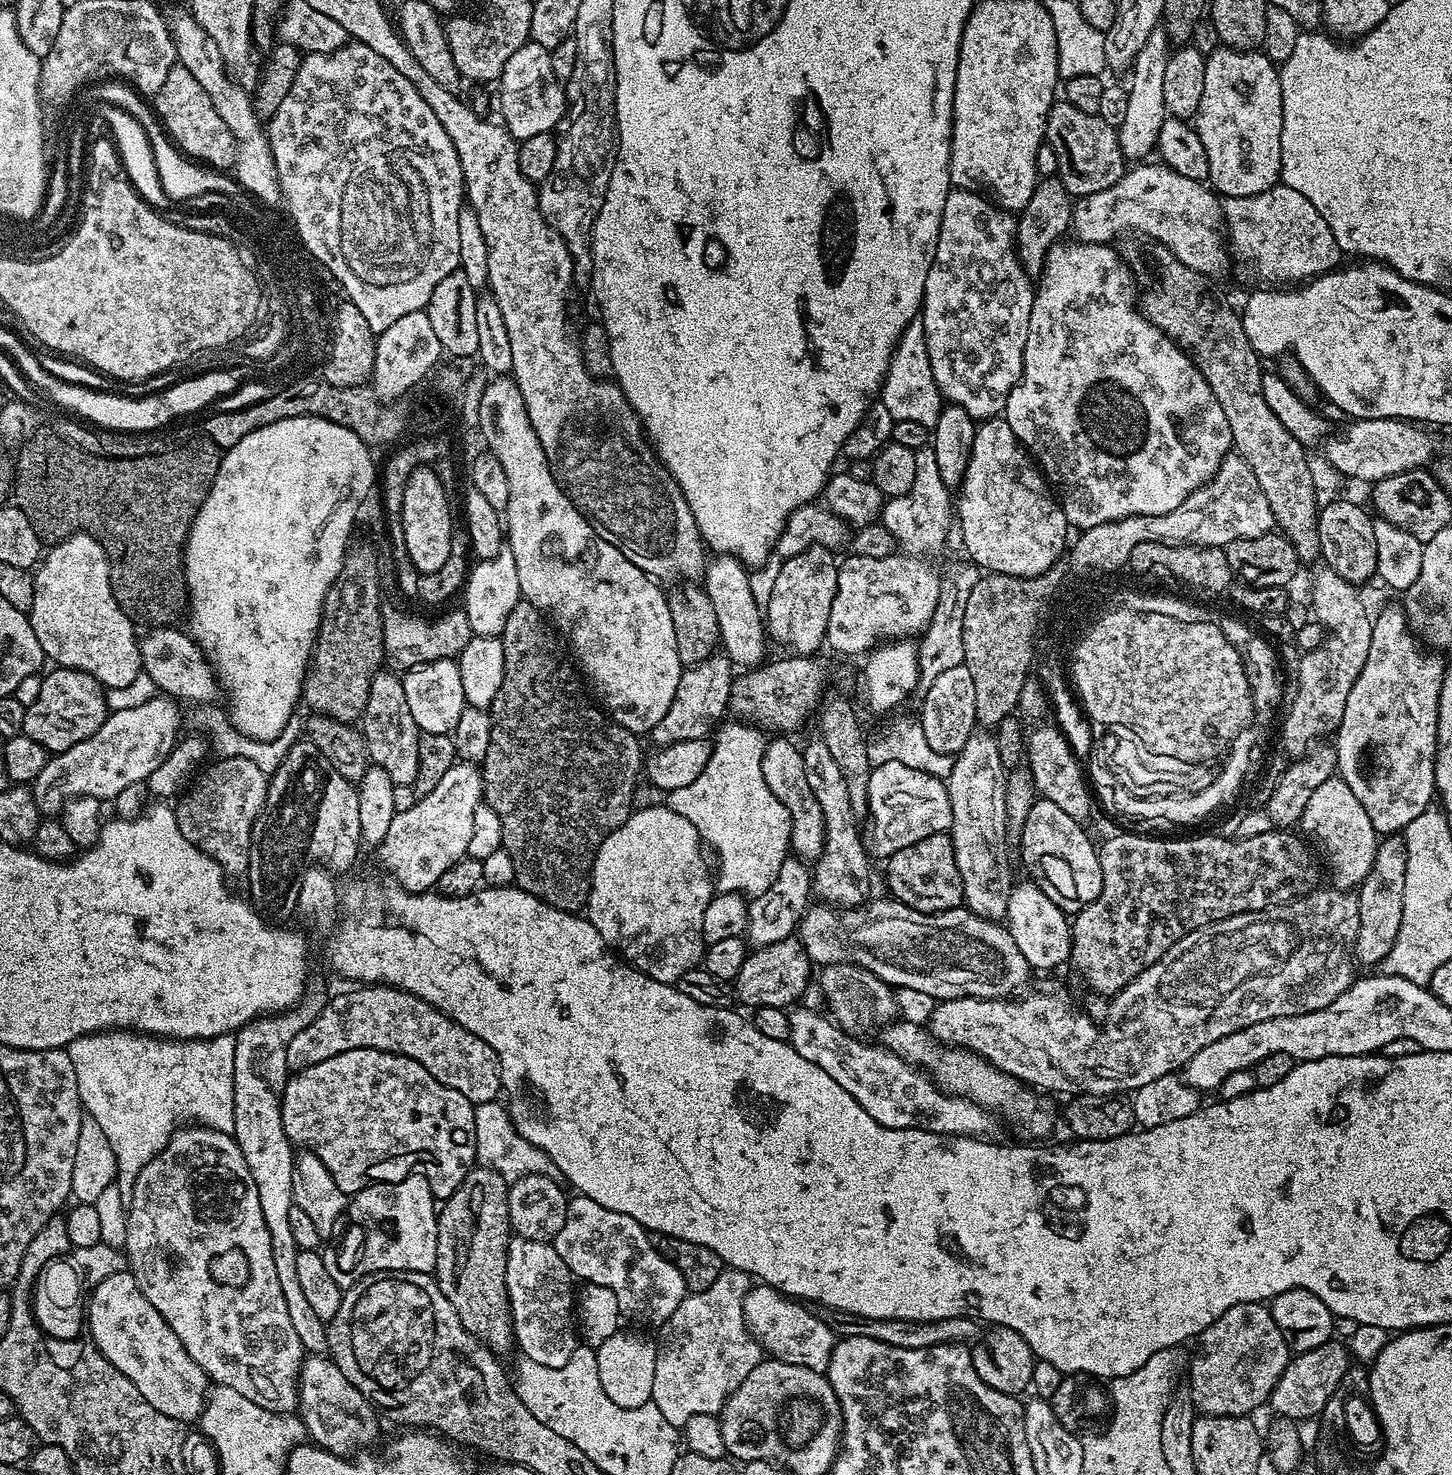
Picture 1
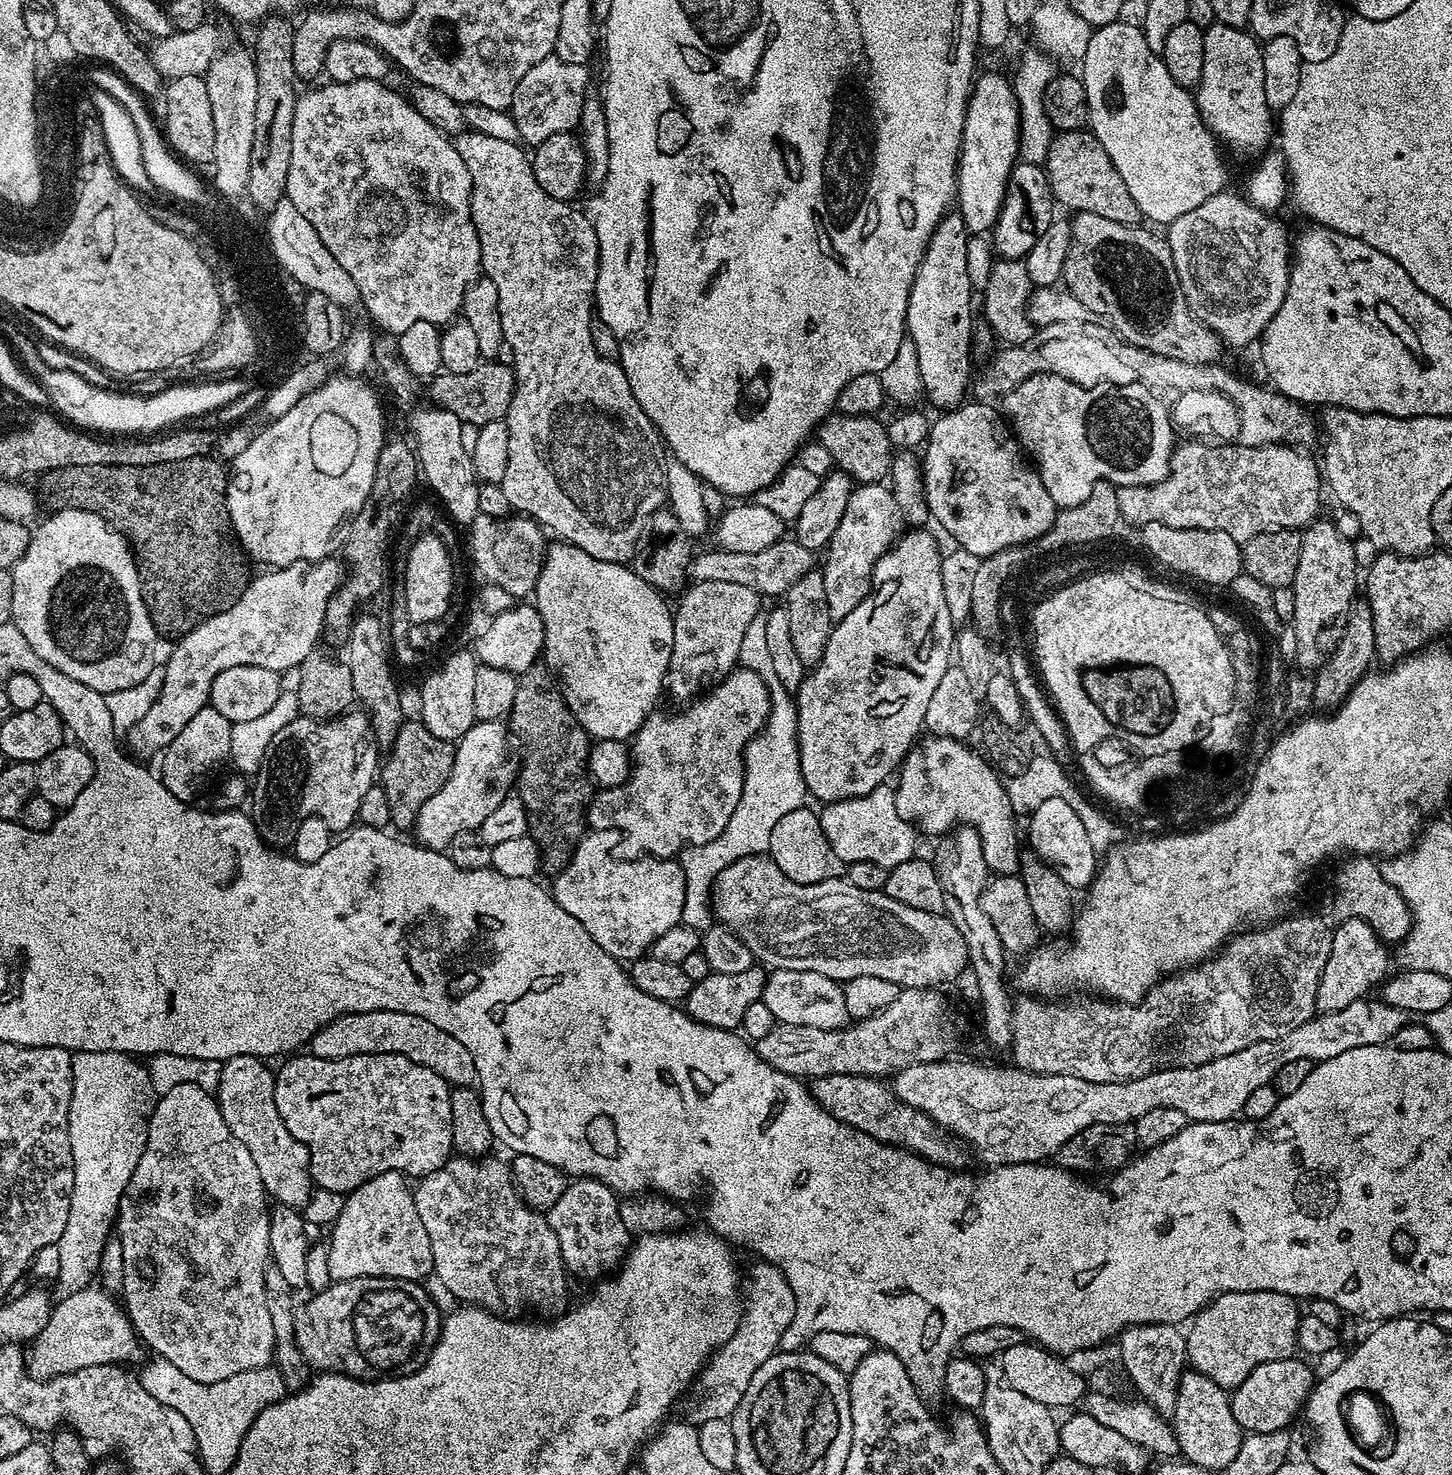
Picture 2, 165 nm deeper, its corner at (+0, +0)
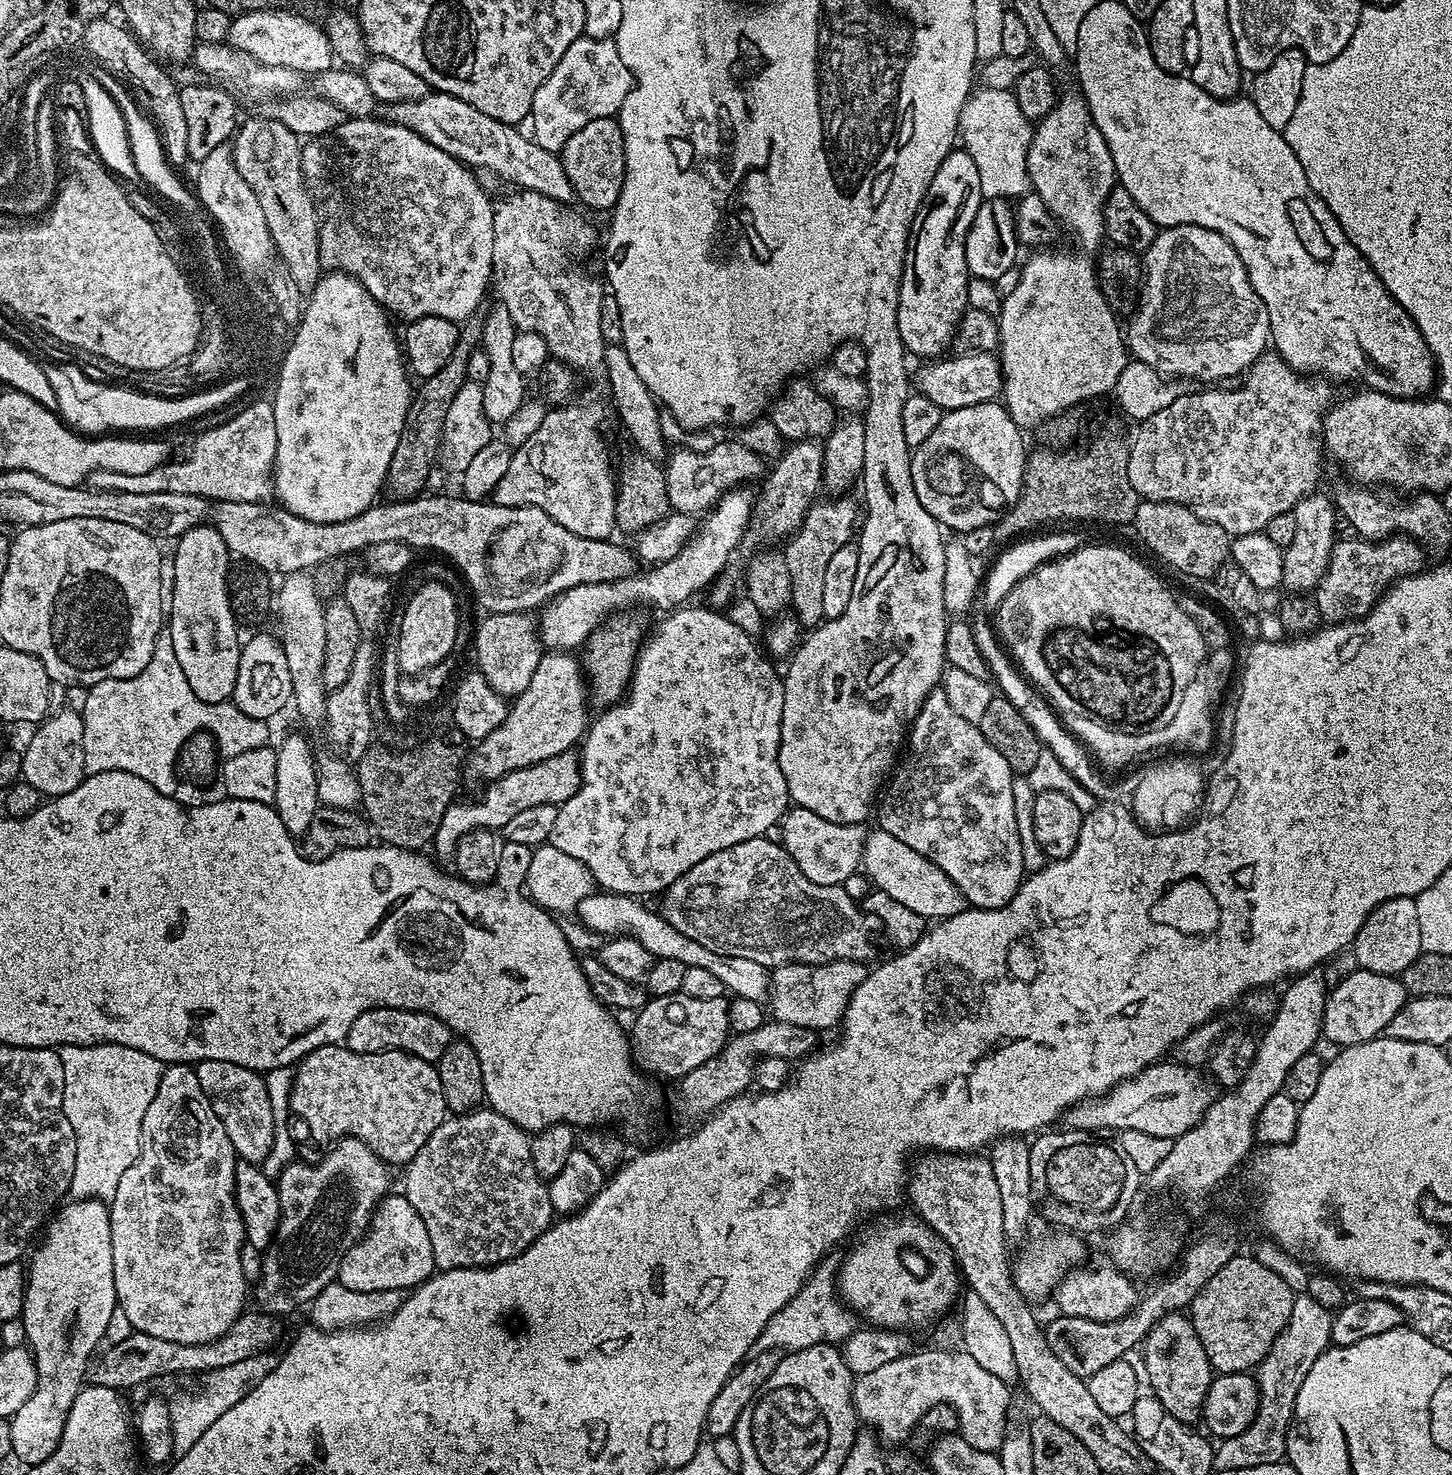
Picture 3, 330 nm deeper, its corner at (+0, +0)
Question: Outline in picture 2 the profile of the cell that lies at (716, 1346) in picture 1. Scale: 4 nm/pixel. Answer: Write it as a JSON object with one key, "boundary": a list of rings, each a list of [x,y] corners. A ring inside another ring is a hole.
{"boundary":[[[756,1262],[748,1276],[748,1298],[746,1294],[740,1324],[732,1336],[713,1351],[687,1389],[682,1400],[683,1419],[698,1426],[713,1418],[726,1420],[733,1416],[756,1371],[780,1348],[782,1334],[792,1324],[795,1313],[796,1295],[790,1290],[790,1282],[786,1282],[782,1270],[767,1262]]]}

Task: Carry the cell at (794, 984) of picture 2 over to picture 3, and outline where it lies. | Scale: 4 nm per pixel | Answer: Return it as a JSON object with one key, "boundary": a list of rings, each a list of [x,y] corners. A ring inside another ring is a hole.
{"boundary":[[[596,890],[579,903],[576,916],[588,929],[604,934],[603,936],[631,936],[645,946],[653,959],[671,958],[679,960],[686,967],[700,967],[710,971],[720,979],[733,997],[749,998],[760,1003],[769,997],[771,975],[764,964],[737,955],[714,954],[712,950],[707,950],[706,946],[682,934],[680,930],[675,930],[661,913],[654,913],[643,904],[643,901],[632,896]]]}

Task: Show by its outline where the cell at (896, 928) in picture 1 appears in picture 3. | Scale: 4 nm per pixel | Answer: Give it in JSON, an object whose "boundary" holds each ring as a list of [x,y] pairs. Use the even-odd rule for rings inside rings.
{"boundary":[[[768,836],[750,838],[746,842],[738,842],[738,846],[718,850],[718,854],[710,854],[710,858],[702,858],[702,862],[698,862],[698,866],[690,866],[690,870],[686,874],[682,874],[682,878],[675,880],[662,896],[662,900],[664,900],[662,915],[668,920],[670,926],[674,926],[675,930],[680,930],[682,934],[701,943],[702,946],[706,946],[706,949],[712,950],[714,954],[750,958],[751,961],[764,964],[769,970],[776,969],[782,964],[822,964],[835,960],[870,961],[869,959],[872,956],[872,928],[877,927],[876,919],[868,915],[857,901],[856,904],[852,901],[852,896],[847,892],[849,890],[847,887],[838,884],[818,886],[814,882],[805,880],[802,870],[798,870],[794,858],[790,858],[790,854],[784,848],[783,843],[773,840]]]}

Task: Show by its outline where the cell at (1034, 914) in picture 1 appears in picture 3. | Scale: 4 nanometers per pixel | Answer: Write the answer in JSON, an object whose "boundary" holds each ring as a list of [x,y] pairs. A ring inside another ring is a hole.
{"boundary":[[[883,830],[869,831],[864,838],[864,858],[862,872],[872,879],[871,887],[878,892],[890,894],[894,902],[902,902],[902,906],[914,910],[914,914],[923,916],[925,921],[939,922],[949,916],[965,911],[966,901],[964,895],[918,850],[910,850],[906,842],[898,842],[894,834]]]}

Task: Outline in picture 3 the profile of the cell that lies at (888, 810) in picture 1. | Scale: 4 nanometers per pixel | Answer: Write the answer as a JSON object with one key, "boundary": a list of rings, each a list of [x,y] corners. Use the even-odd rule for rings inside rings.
{"boundary":[[[797,806],[789,807],[779,825],[779,839],[784,848],[794,858],[798,870],[802,870],[805,880],[818,886],[844,886],[849,882],[852,871],[861,867],[864,858],[864,838],[866,828],[861,824],[839,824],[824,821],[813,811]]]}

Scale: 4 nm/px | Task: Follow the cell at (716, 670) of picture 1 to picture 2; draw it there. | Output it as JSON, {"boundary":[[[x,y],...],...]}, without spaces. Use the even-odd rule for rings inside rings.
{"boundary":[[[698,581],[689,583],[678,599],[672,617],[674,646],[667,683],[670,692],[672,688],[673,694],[684,700],[680,702],[688,702],[705,686],[719,681],[737,667],[742,638],[752,619],[761,613],[762,596],[750,586],[735,582]]]}

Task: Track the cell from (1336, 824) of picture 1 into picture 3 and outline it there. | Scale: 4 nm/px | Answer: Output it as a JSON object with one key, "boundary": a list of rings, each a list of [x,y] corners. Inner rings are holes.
{"boundary":[[[1415,897],[1390,899],[1372,911],[1350,946],[1359,968],[1387,976],[1401,975],[1423,953]]]}

